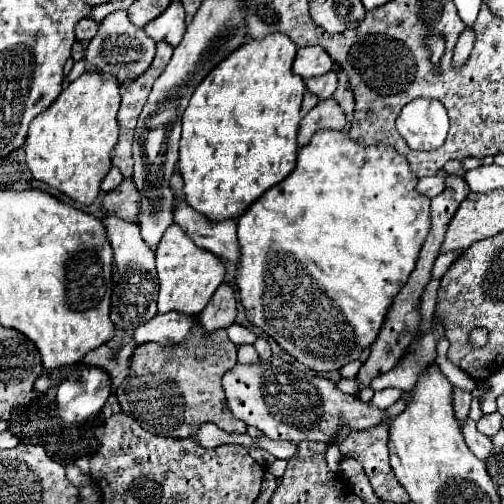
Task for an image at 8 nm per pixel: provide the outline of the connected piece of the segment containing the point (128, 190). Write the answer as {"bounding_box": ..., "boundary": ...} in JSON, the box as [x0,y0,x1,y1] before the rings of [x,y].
{"bounding_box":[104,179,142,221],"boundary":[[[124,179],[114,191],[106,193],[104,197],[104,211],[116,213],[120,219],[126,221],[138,221],[140,205],[142,205],[142,195],[138,195],[132,179]]]}

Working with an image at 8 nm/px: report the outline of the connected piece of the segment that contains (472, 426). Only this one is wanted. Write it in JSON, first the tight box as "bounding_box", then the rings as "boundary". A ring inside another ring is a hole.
{"bounding_box":[460,419,492,461],"boundary":[[[466,419],[460,423],[460,431],[464,435],[464,441],[468,445],[468,449],[482,461],[486,461],[486,457],[492,453],[492,443],[488,435],[482,435],[476,431],[476,423],[472,419]]]}

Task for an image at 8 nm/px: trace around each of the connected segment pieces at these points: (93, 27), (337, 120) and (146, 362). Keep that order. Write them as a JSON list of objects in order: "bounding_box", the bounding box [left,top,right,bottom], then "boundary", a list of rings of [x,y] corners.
[{"bounding_box":[76,17,98,43],"boundary":[[[86,17],[86,19],[82,19],[82,21],[76,25],[76,39],[82,41],[82,43],[84,43],[84,41],[90,41],[96,31],[98,31],[98,23]]]},{"bounding_box":[298,99,346,147],"boundary":[[[326,99],[320,101],[304,119],[300,125],[300,133],[298,133],[298,145],[304,147],[310,143],[310,137],[318,131],[318,129],[336,129],[340,131],[346,123],[346,117],[340,109],[340,105],[334,99]]]},{"bounding_box":[116,325,246,437],"boundary":[[[194,325],[192,335],[178,345],[164,347],[160,343],[144,343],[138,345],[132,355],[132,365],[136,365],[136,371],[130,371],[130,375],[120,383],[120,389],[116,389],[116,397],[120,399],[120,407],[124,413],[132,415],[142,429],[150,431],[152,435],[164,435],[164,437],[190,437],[202,423],[216,423],[220,429],[230,433],[244,433],[246,423],[236,419],[228,407],[226,407],[226,395],[222,387],[222,377],[226,371],[230,371],[236,365],[236,345],[228,339],[226,331],[216,331],[212,335],[206,335],[200,325]]]}]

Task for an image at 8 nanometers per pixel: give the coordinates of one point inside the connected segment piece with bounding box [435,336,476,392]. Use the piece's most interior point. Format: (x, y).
(457, 377)

